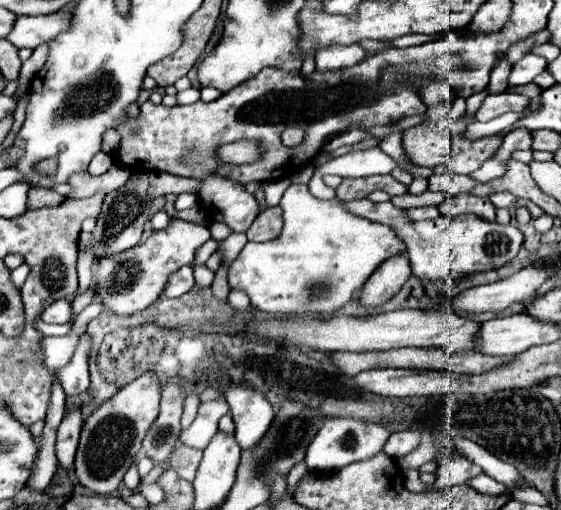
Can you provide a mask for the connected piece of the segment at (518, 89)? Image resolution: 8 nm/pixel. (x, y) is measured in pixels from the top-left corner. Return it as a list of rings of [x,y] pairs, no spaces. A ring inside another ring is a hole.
[[[531,82],[522,86],[510,87],[505,92],[522,94],[528,96],[529,98],[534,98],[541,94],[542,89],[534,82]]]

